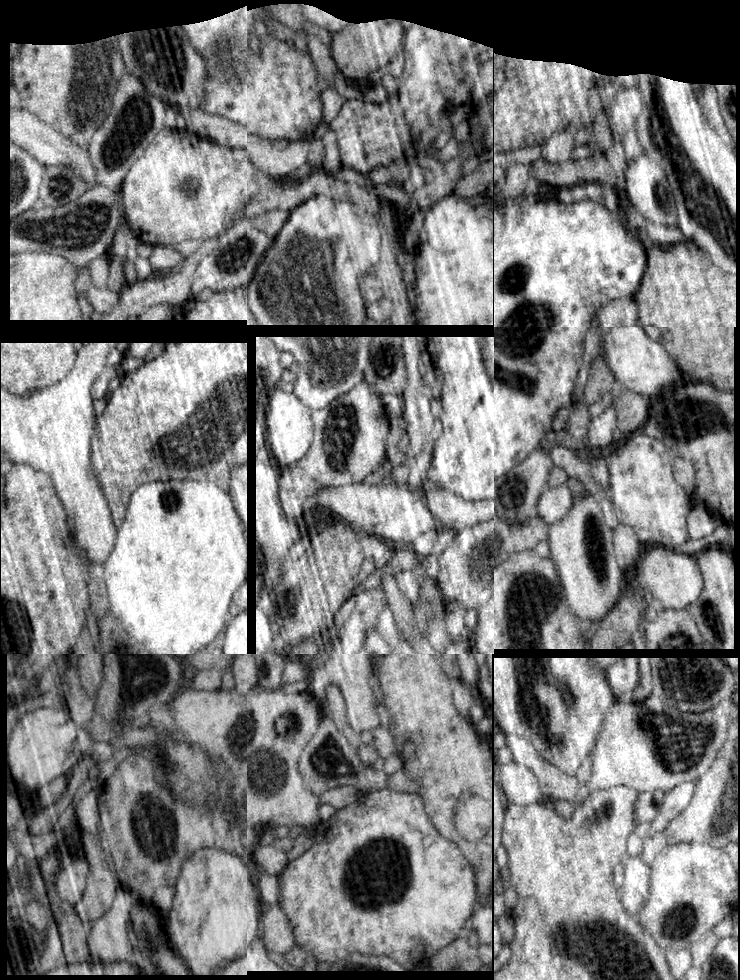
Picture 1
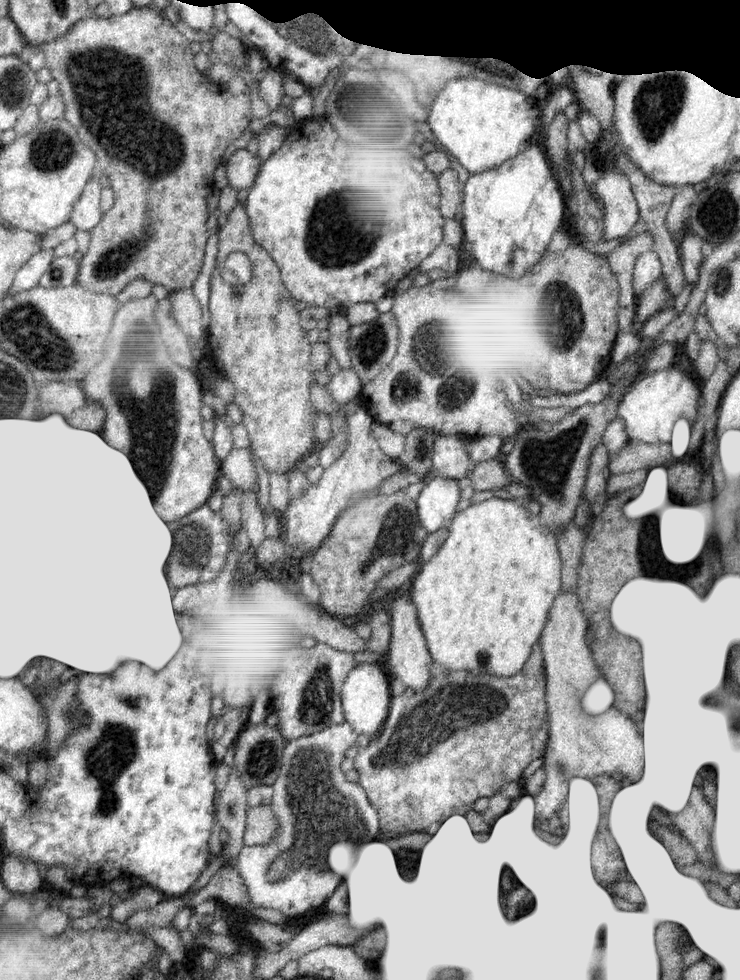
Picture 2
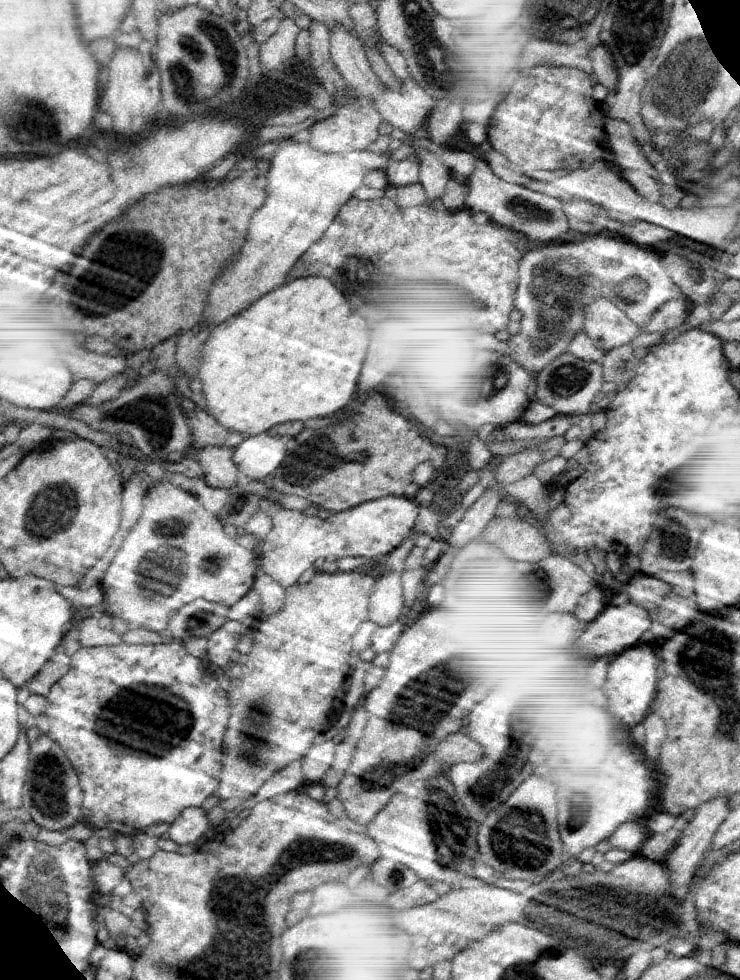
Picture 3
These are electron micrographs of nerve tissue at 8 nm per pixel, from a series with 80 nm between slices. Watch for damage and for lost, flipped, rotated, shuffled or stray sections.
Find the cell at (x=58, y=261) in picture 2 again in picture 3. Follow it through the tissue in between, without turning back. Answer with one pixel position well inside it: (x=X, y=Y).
(x=392, y=875)

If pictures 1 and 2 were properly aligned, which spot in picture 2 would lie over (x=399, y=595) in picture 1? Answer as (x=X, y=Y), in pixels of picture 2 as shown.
(x=279, y=521)

